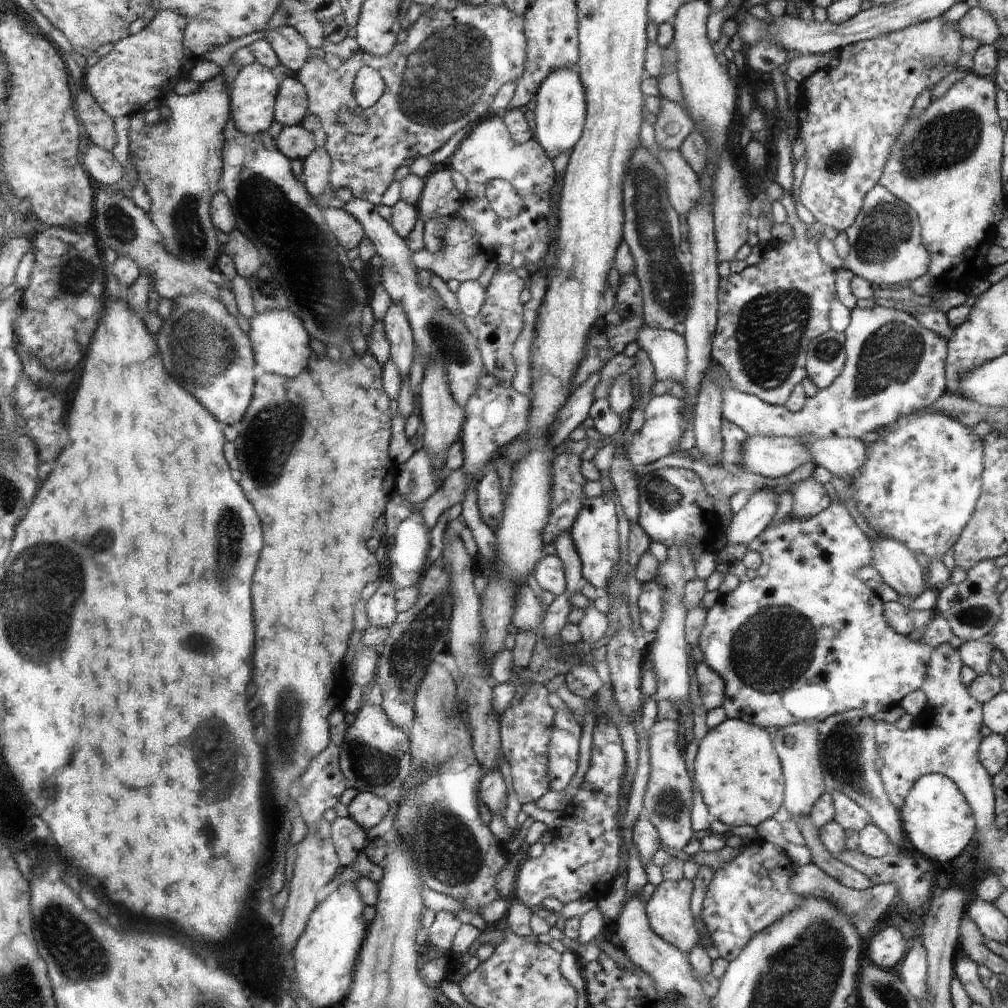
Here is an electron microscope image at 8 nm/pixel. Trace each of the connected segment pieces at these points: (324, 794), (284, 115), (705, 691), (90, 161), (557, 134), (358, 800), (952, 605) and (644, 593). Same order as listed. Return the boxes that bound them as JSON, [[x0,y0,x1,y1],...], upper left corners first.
[[296,708,348,830],[274,76,308,126],[696,662,724,711],[86,144,126,184],[535,68,588,159],[347,792,388,832],[934,560,1002,641],[636,581,664,647]]

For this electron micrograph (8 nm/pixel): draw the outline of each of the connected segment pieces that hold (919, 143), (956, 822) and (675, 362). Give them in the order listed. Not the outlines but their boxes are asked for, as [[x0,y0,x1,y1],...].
[[881,69,1004,293],[899,773,974,863],[637,325,689,386]]

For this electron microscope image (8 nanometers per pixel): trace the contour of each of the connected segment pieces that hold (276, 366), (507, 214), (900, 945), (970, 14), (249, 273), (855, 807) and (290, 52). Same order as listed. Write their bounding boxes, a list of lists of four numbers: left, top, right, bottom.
[[248,308,312,378],[485,180,524,220],[867,928,906,970],[957,5,1000,45],[223,229,260,280],[829,790,872,838],[264,26,308,73]]

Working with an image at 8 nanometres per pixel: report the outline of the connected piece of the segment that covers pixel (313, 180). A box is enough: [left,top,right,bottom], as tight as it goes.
[303,146,331,197]

